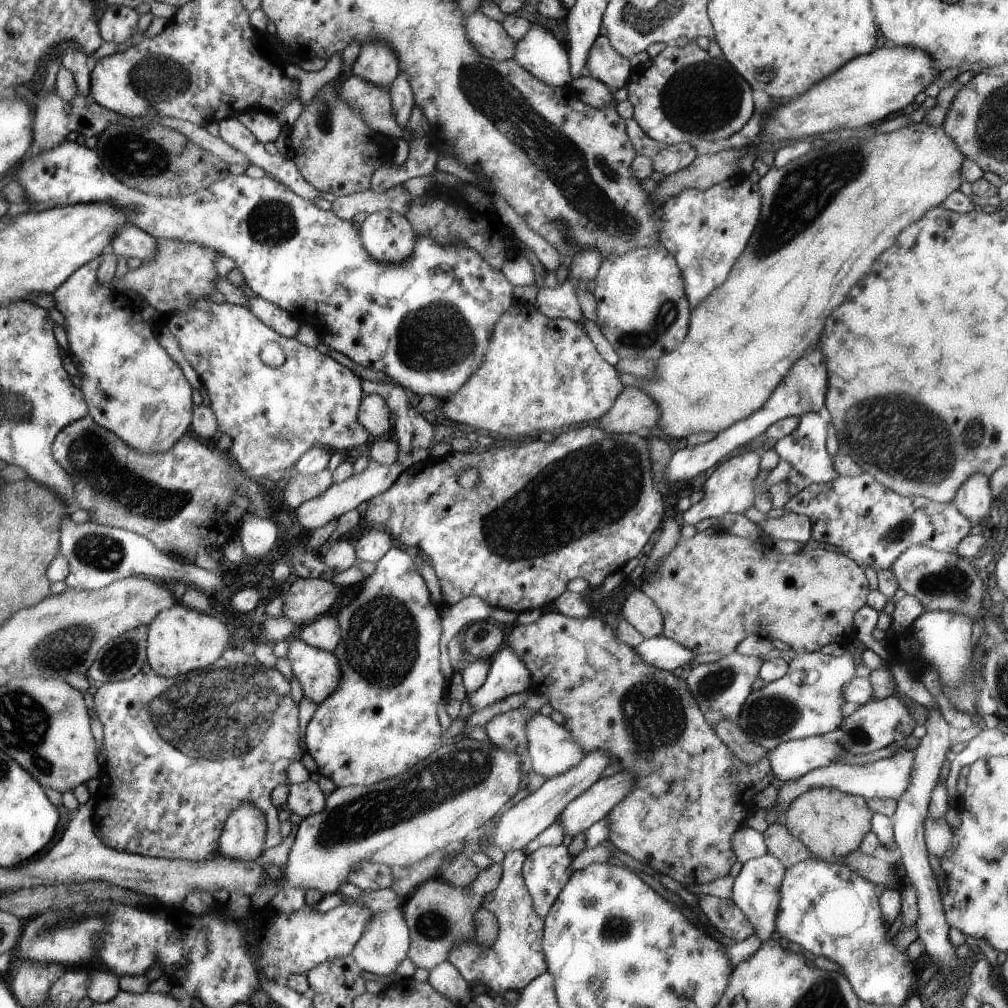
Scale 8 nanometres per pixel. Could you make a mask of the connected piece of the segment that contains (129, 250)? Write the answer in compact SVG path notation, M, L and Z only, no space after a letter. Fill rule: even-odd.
M131 223L124 224L111 250L120 257L138 259L140 262L154 262L154 258L158 256L158 239Z

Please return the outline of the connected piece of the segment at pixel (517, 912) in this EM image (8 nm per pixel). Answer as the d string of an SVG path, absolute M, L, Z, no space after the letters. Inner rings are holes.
M516 849L509 851L505 854L502 866L502 879L498 882L498 887L494 891L491 891L482 902L484 909L489 909L496 914L496 920L500 930L498 932L498 938L494 942L492 948L488 948L484 954L480 952L480 946L478 942L462 942L458 946L454 946L454 950L450 950L450 958L448 961L460 972L460 975L468 982L484 982L488 989L498 994L503 994L510 988L514 988L514 991L520 992L520 988L526 989L526 986L530 985L530 982L534 981L534 978L538 978L548 970L548 963L544 952L542 952L542 938L545 931L545 920L540 918L533 907L533 898L530 898L530 892L526 888L524 878L525 859L528 852L523 849Z

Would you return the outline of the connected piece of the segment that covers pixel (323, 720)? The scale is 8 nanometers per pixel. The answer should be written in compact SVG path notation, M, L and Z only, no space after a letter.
M394 544L393 547L376 562L374 572L368 576L364 576L364 580L360 582L360 591L356 594L346 606L344 606L335 617L340 626L340 641L334 650L338 662L341 664L342 678L338 688L325 699L318 703L317 709L314 710L308 729L306 730L306 746L310 756L314 758L318 764L318 774L328 776L336 782L336 787L348 787L351 785L369 786L386 779L397 777L398 774L413 769L418 762L424 761L430 757L440 747L440 722L438 722L438 704L444 700L446 694L446 679L440 669L440 639L442 636L442 622L440 622L440 612L434 606L430 592L426 588L426 582L422 580L419 572L416 572L416 564L414 560L404 552L404 548Z

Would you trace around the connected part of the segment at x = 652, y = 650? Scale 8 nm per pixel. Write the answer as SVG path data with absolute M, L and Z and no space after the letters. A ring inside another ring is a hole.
M664 636L645 639L634 647L642 662L660 670L674 671L678 667L688 669L695 654Z

